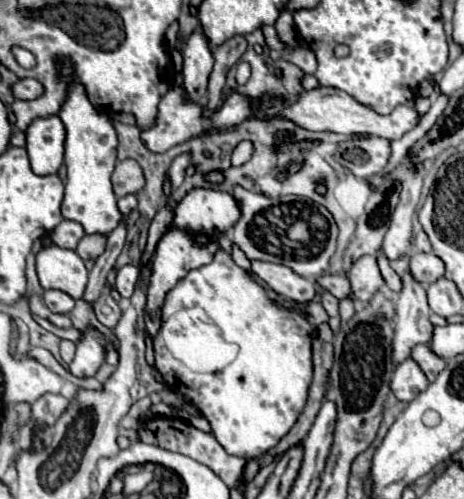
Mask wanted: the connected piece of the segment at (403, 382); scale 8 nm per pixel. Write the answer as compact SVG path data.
M408 358L408 360L404 360L402 364L396 366L394 378L390 382L390 388L392 388L392 392L396 394L398 400L410 402L422 390L428 388L428 380L426 380L422 368L412 358Z

